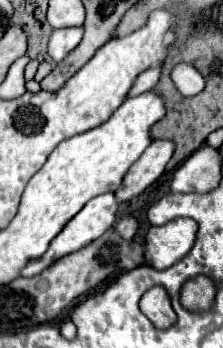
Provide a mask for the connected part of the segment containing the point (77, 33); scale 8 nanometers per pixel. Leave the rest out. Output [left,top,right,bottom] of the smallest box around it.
[47,28,83,62]

